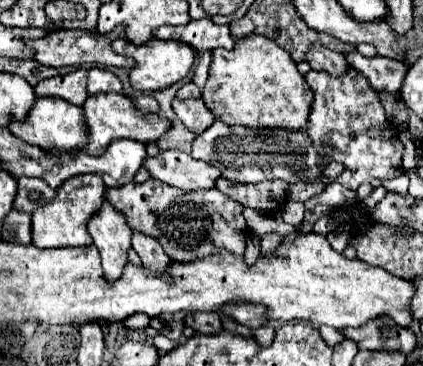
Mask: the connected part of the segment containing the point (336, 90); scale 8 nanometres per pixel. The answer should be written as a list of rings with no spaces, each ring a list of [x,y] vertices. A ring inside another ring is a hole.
[[[348,69],[340,77],[332,77],[328,73],[320,71],[310,71],[304,75],[308,87],[314,93],[314,103],[310,107],[308,123],[300,131],[290,131],[290,129],[248,129],[244,125],[224,125],[222,121],[214,121],[212,127],[208,127],[202,135],[196,137],[192,145],[192,157],[216,165],[220,169],[222,177],[228,181],[238,181],[238,183],[260,183],[260,181],[270,181],[270,179],[284,179],[288,183],[340,183],[346,189],[356,191],[362,183],[372,183],[374,179],[394,179],[396,169],[402,165],[402,151],[404,145],[398,139],[398,131],[388,123],[384,109],[380,105],[380,99],[376,91],[368,85],[368,81],[356,71]],[[332,161],[338,161],[344,165],[344,171],[336,179],[328,179],[324,175],[324,167]]]

